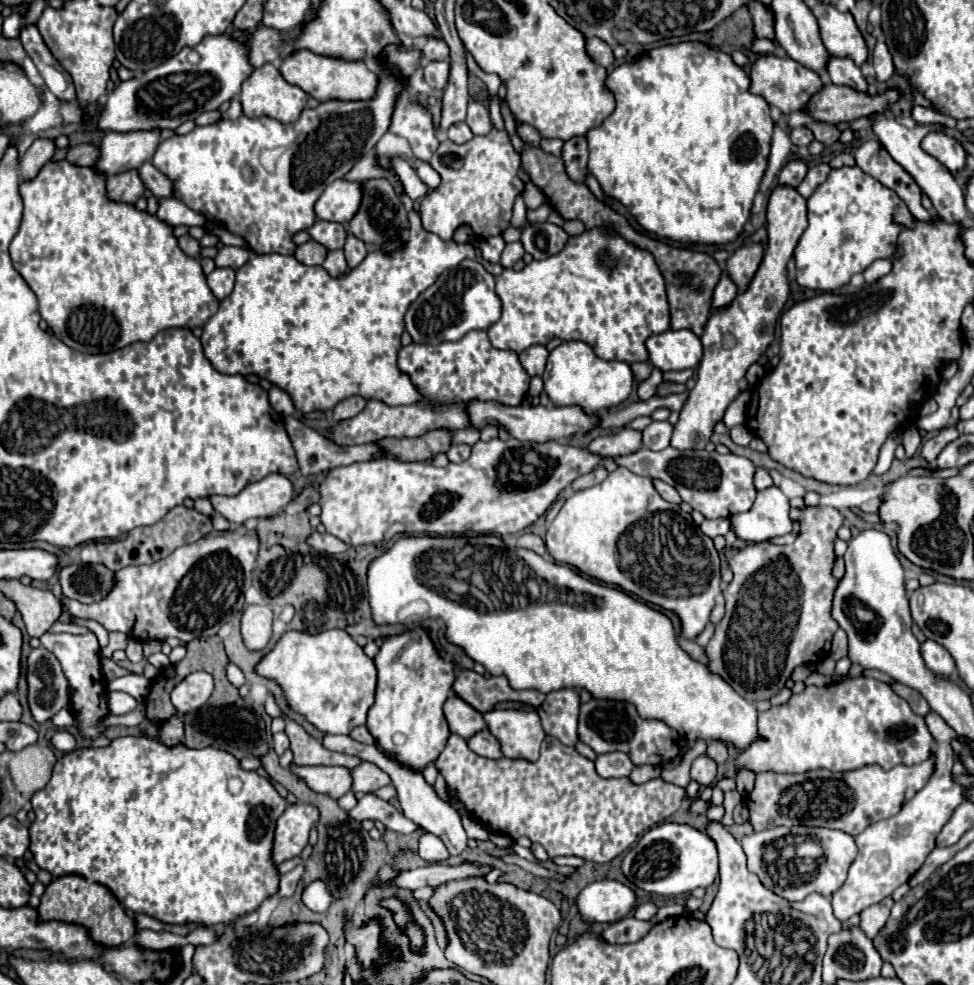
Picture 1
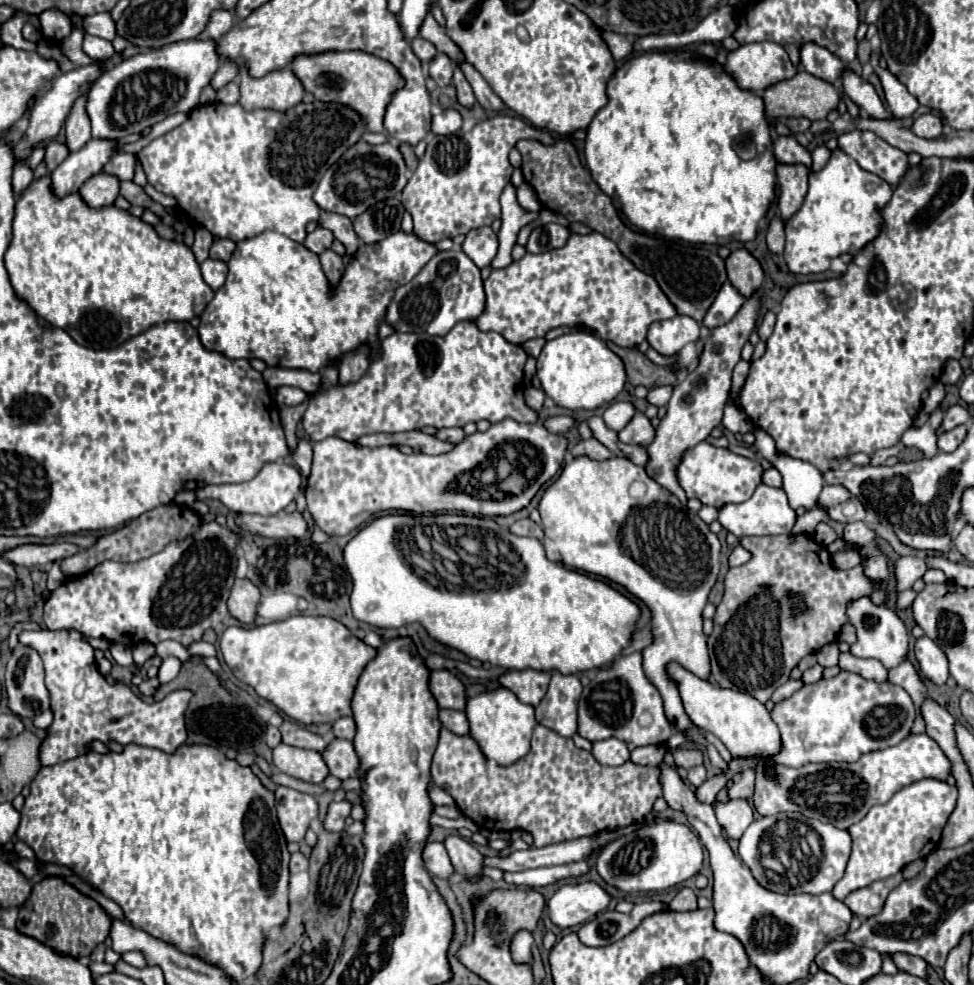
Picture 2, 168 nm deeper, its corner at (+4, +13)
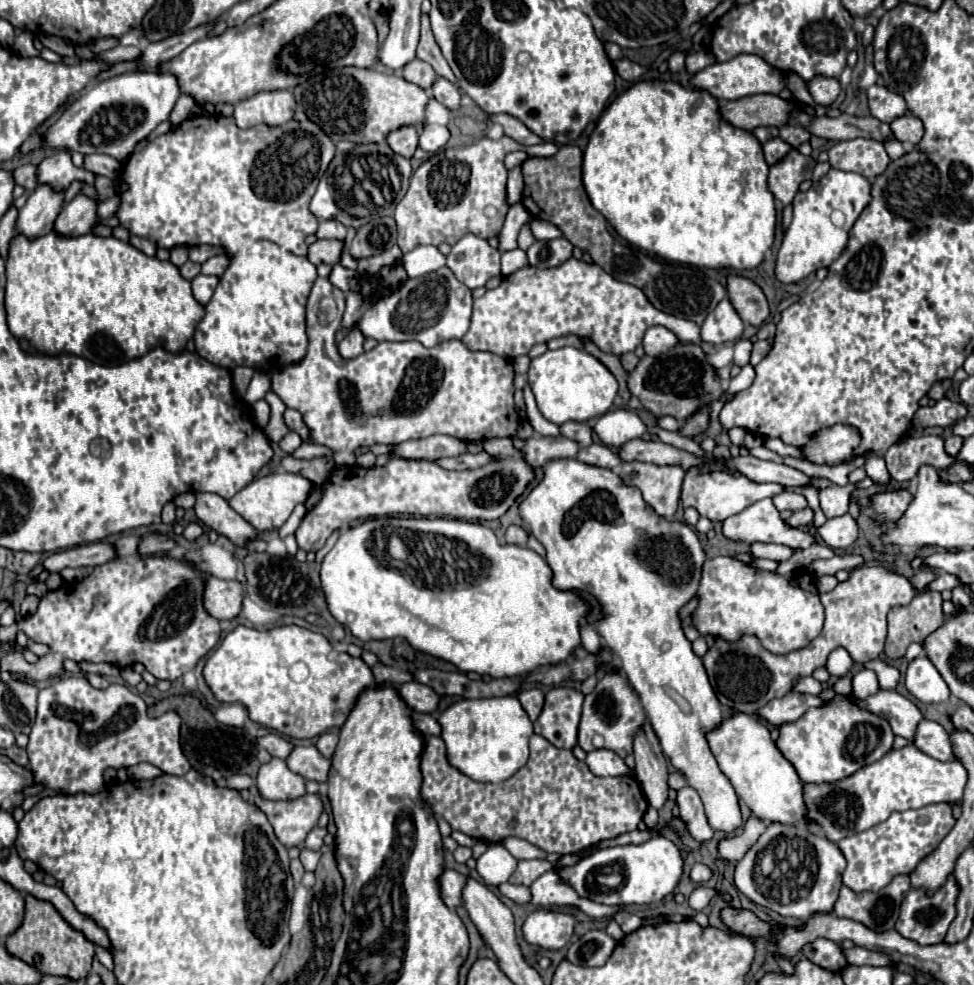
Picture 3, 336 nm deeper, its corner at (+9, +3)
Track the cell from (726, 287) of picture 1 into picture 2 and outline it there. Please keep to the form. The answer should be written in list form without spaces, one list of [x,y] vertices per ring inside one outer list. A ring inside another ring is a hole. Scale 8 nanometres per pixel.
[[[724,282],[720,292],[716,294],[716,300],[712,302],[712,306],[708,308],[708,312],[704,316],[706,328],[716,328],[716,326],[732,320],[734,314],[738,312],[738,308],[742,306],[742,302],[744,302],[744,296],[730,282]]]

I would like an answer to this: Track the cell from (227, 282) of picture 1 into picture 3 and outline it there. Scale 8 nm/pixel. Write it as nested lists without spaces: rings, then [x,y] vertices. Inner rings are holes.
[[[197,274],[193,280],[191,280],[191,286],[193,286],[193,296],[199,304],[207,304],[213,296],[213,290],[217,286],[219,278],[217,276],[205,276],[205,274]]]

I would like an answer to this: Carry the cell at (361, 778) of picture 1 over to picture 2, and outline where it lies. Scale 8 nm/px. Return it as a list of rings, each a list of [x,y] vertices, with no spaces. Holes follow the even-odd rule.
[[[332,738],[328,744],[328,750],[324,750],[324,760],[328,762],[328,770],[332,776],[340,780],[348,780],[358,776],[360,758],[354,750],[354,744],[350,740]]]

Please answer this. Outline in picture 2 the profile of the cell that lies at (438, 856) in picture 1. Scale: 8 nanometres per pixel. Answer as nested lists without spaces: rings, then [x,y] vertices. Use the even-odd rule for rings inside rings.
[[[426,842],[422,850],[422,860],[428,868],[428,872],[436,874],[438,878],[448,878],[454,872],[454,866],[450,864],[448,852],[442,842]]]

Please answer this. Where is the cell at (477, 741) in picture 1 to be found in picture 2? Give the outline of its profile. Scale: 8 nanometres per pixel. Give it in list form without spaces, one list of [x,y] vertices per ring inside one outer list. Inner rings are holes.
[[[440,710],[440,720],[442,724],[452,730],[458,736],[468,736],[470,734],[470,722],[466,718],[466,712],[458,710]]]

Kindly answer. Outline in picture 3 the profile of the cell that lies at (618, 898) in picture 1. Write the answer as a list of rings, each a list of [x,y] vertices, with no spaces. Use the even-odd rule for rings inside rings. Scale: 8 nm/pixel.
[[[535,910],[523,922],[523,938],[527,944],[535,944],[545,950],[559,950],[573,936],[573,928],[575,918],[571,914]]]

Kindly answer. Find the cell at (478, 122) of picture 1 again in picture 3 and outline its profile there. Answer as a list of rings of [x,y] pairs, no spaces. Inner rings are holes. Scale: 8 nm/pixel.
[[[421,14],[421,40],[419,40],[419,46],[417,46],[417,58],[423,60],[423,62],[429,62],[433,66],[433,70],[437,72],[437,76],[447,78],[453,84],[457,84],[455,74],[451,72],[447,60],[443,58],[443,54],[441,54],[437,42],[435,42],[435,38],[433,38],[427,14]]]

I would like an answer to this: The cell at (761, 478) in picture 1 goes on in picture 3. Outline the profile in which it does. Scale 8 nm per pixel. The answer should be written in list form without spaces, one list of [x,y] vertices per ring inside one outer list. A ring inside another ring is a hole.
[[[783,492],[783,494],[775,496],[773,502],[775,502],[775,508],[777,508],[779,512],[783,512],[783,510],[791,510],[791,512],[795,512],[795,510],[803,510],[803,508],[807,508],[807,500],[805,500],[805,496],[803,496],[803,494],[797,494],[797,492]]]

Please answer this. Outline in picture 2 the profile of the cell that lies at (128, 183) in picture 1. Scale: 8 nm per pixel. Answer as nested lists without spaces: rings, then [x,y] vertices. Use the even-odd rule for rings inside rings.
[[[100,172],[88,178],[88,182],[84,182],[84,186],[80,188],[80,194],[84,202],[88,202],[88,206],[92,208],[110,206],[120,196],[120,178],[114,174]]]

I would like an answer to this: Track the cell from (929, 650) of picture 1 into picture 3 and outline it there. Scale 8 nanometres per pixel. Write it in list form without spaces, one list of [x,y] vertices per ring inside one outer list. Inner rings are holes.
[[[919,656],[913,662],[909,662],[905,686],[919,702],[925,704],[945,702],[949,698],[949,688],[943,676],[937,672],[937,668],[931,664],[927,656]]]

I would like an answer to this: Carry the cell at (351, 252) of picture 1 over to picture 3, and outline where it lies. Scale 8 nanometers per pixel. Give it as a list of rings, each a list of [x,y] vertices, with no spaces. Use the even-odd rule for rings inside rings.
[[[321,220],[319,222],[319,230],[317,230],[317,238],[337,238],[337,240],[345,240],[347,236],[347,228],[337,222],[337,220]]]

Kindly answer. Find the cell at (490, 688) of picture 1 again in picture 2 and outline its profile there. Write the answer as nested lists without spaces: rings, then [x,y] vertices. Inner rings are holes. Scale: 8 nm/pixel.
[[[510,670],[498,676],[498,682],[512,690],[520,702],[526,702],[530,706],[536,706],[548,688],[550,674],[548,672],[536,672],[536,670]]]

